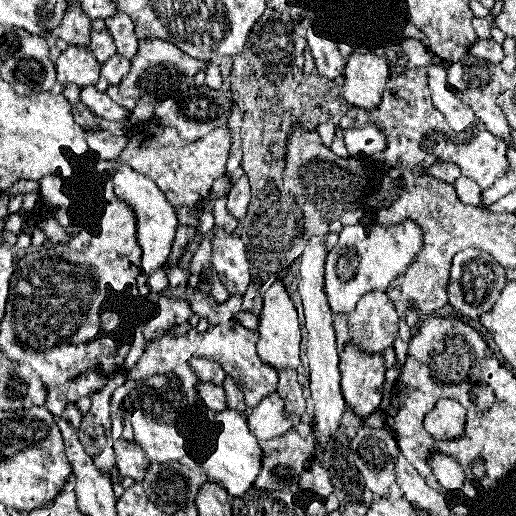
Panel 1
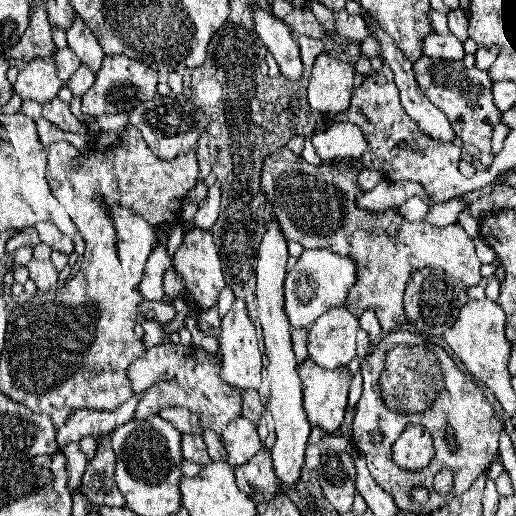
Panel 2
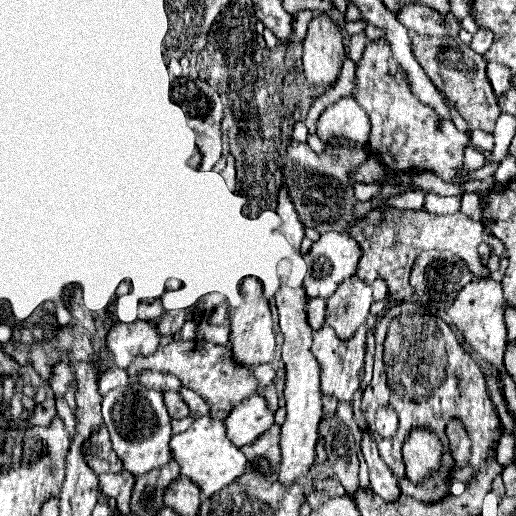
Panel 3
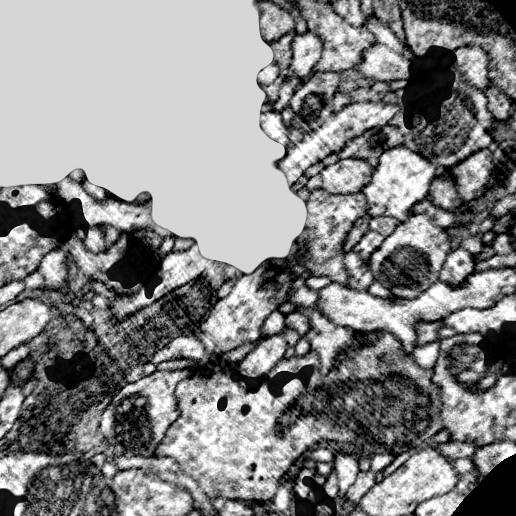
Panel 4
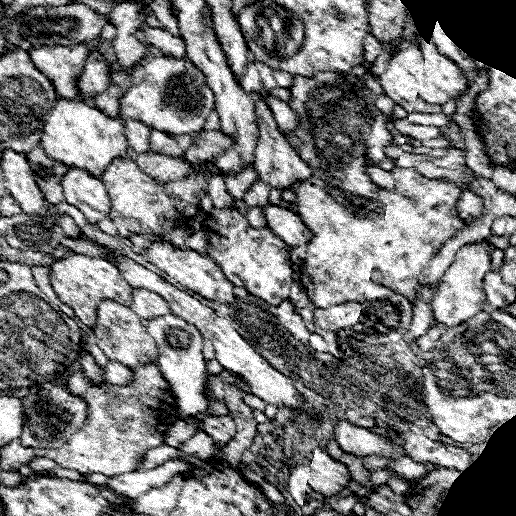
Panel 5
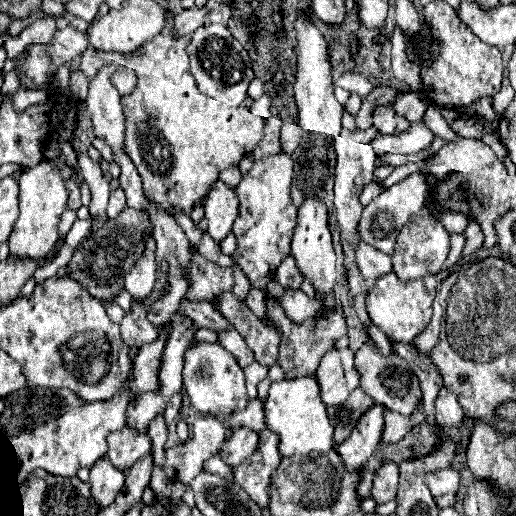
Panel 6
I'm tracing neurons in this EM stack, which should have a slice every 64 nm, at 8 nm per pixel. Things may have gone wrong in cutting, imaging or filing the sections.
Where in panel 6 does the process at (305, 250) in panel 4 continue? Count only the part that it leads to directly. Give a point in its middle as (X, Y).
(302, 345)

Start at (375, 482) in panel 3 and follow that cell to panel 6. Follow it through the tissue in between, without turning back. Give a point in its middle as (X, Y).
(449, 413)

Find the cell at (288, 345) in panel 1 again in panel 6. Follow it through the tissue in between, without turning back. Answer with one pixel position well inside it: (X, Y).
(313, 245)

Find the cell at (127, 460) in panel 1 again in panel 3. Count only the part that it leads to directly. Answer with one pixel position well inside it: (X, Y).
(119, 485)

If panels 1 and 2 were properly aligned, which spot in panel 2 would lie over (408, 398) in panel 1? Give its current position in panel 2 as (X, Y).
(371, 420)

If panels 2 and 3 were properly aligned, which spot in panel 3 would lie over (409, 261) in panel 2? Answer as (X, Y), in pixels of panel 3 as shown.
(415, 244)

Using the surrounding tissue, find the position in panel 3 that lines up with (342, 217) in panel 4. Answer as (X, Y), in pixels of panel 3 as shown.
(215, 394)

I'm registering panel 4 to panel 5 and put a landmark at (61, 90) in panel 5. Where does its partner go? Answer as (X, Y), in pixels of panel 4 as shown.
(442, 172)

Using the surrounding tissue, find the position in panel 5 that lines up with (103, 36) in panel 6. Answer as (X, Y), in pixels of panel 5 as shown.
(484, 247)

